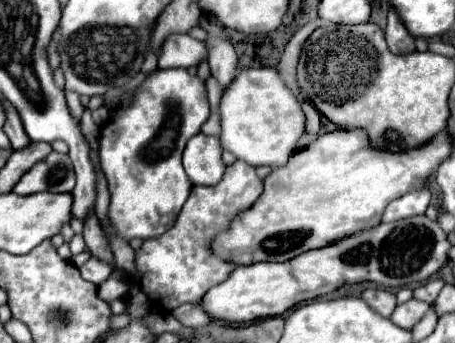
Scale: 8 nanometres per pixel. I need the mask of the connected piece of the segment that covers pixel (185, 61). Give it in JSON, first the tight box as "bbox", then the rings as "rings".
{"bbox":[158,35,206,67],"rings":[[[188,35],[168,37],[158,53],[158,67],[192,67],[198,65],[200,59],[206,59],[206,45]]]}

